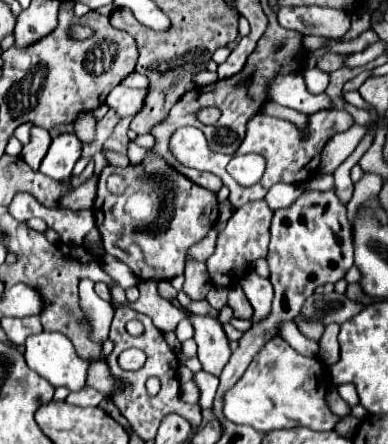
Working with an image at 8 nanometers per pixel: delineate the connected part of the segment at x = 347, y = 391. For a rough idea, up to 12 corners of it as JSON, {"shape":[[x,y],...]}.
{"shape":[[353,383],[339,385],[337,391],[349,405],[357,405],[359,397]]}

